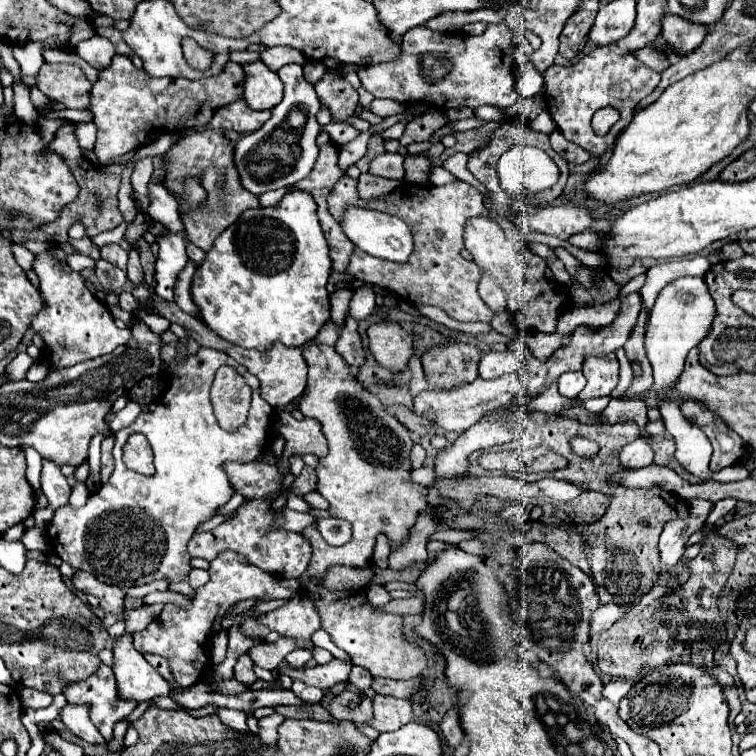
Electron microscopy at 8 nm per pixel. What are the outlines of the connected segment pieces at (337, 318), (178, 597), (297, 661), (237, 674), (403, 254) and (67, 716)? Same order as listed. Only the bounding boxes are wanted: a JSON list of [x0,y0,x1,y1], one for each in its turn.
[[330,290,352,328],[144,592,190,609],[286,650,312,668],[234,654,256,684],[340,205,414,262],[60,704,106,744]]

